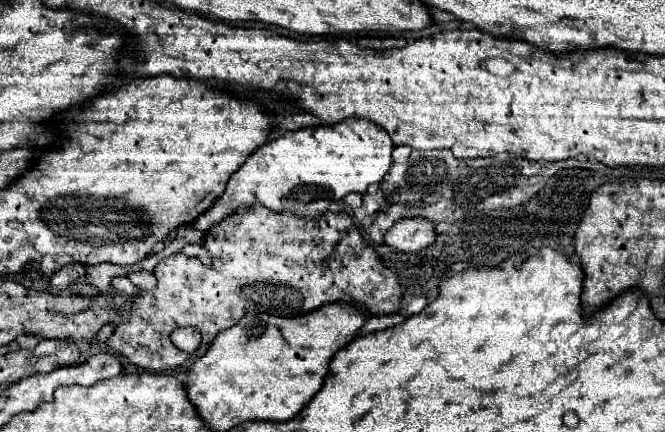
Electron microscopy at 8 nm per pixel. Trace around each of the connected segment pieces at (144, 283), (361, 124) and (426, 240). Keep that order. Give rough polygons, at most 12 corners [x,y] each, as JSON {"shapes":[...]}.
{"shapes":[[[153,272],[129,274],[129,280],[141,290],[153,290],[157,278]],[[369,120],[257,148],[193,226],[241,208],[317,218],[391,168]],[[403,218],[383,236],[397,252],[419,252],[433,244],[429,220]]]}

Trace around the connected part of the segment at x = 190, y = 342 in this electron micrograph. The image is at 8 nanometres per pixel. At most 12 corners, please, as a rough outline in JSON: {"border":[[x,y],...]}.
{"border":[[171,334],[173,344],[183,352],[195,352],[201,336]]}

